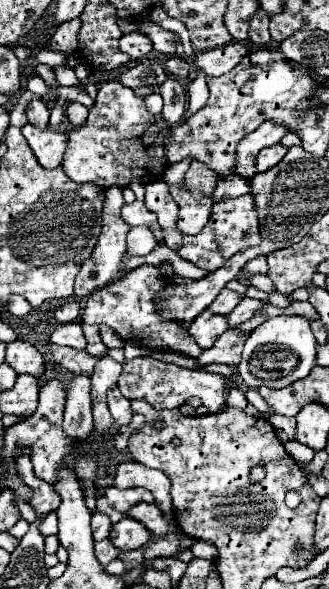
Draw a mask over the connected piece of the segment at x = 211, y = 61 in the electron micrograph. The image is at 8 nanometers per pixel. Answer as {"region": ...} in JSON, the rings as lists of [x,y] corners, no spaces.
{"region":[[[231,41],[225,47],[217,47],[213,51],[203,51],[195,55],[195,65],[205,71],[205,75],[225,75],[227,71],[231,71],[237,63],[241,63],[241,59],[249,53],[247,47],[243,47],[241,41]]]}

